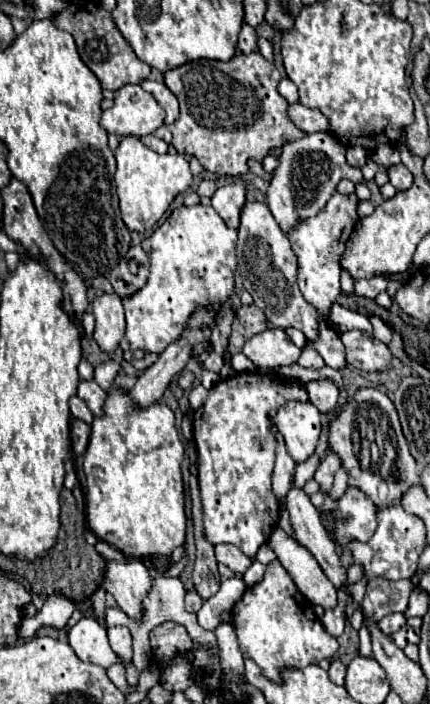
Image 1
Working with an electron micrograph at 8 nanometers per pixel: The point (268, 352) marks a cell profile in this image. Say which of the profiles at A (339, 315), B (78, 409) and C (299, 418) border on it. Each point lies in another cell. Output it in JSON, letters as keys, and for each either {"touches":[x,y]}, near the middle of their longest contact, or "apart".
{"A":"apart","B":"apart","C":"apart"}

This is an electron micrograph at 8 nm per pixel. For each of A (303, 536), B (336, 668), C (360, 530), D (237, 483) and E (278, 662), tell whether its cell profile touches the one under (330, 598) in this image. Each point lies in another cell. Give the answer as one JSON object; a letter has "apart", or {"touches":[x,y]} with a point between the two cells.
{"A":{"touches":[316,560]},"B":"apart","C":"apart","D":{"touches":[270,534]},"E":{"touches":[294,582]}}

